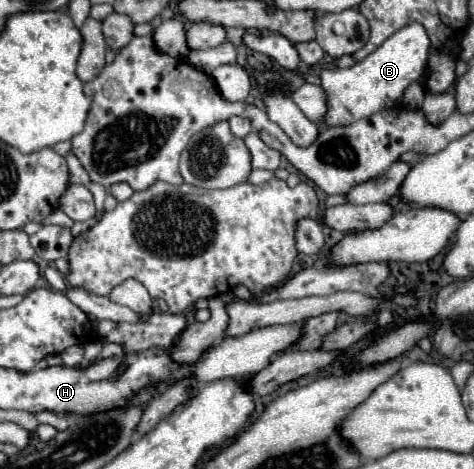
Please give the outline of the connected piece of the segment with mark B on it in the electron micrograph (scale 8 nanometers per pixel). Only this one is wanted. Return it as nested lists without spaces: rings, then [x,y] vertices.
[[[410,23],[386,39],[364,61],[348,69],[322,69],[322,87],[328,93],[328,121],[326,125],[350,125],[362,117],[370,117],[380,109],[400,103],[406,87],[424,73],[430,53],[430,37],[422,23]]]

